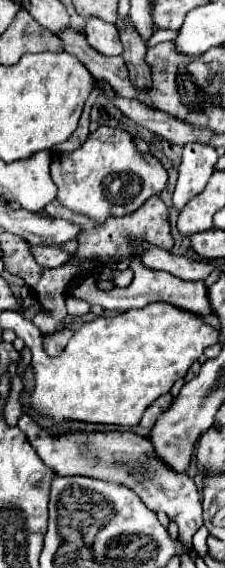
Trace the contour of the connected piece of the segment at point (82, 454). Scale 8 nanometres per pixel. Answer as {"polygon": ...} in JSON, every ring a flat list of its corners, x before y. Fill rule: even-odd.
{"polygon":[[23,414,17,423,40,460,56,472,56,476,90,476,110,480,134,490,152,512,166,512,180,528,180,540,190,544,194,532,202,526,202,504,196,484,186,474,174,474,170,468,150,458,150,440,134,432,68,432,64,436,50,436,44,428,34,424]]}

